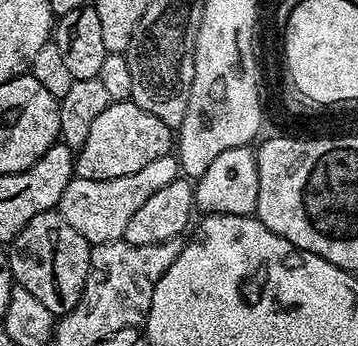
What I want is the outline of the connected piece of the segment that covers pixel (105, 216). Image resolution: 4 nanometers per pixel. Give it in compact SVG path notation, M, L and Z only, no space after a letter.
M167 155L148 163L148 167L136 171L136 175L124 175L120 179L80 179L75 177L64 187L64 195L60 195L57 212L68 223L84 235L91 246L103 245L109 241L121 241L124 227L132 220L135 213L151 195L160 191L167 183L172 183L180 175L177 156Z

